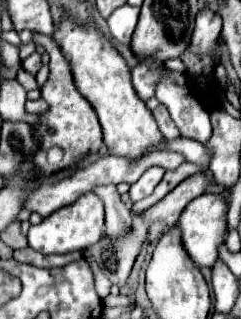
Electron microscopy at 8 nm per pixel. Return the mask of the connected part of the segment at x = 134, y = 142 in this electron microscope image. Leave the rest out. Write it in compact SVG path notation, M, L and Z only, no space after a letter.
M64 17L60 27L56 27L54 31L54 39L60 43L62 51L70 55L74 83L78 91L94 107L102 125L104 145L110 149L112 155L138 159L146 153L148 147L160 145L160 141L166 141L154 121L152 111L134 93L134 87L130 81L130 69L126 61L94 25L82 25L74 17Z

